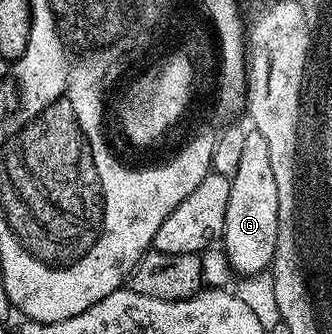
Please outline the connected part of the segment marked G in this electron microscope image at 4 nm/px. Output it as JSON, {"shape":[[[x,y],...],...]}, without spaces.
{"shape":[[[249,130],[242,148],[242,162],[238,173],[231,175],[230,201],[226,201],[226,221],[222,244],[228,254],[228,263],[237,271],[237,276],[257,275],[272,266],[274,249],[278,241],[278,220],[274,217],[276,194],[274,172],[270,166],[270,152],[262,133]]]}

